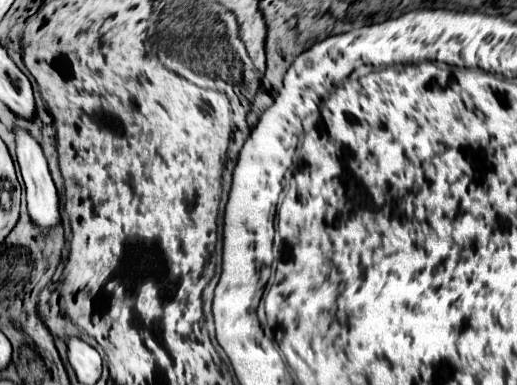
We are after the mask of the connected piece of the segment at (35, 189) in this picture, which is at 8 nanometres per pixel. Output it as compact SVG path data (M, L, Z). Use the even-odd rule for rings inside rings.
M18 129L16 153L18 153L20 171L26 183L30 219L34 219L36 227L42 227L44 231L50 231L52 227L62 225L58 191L50 177L42 147L26 131Z

